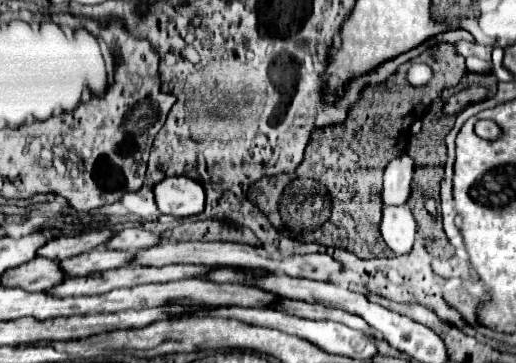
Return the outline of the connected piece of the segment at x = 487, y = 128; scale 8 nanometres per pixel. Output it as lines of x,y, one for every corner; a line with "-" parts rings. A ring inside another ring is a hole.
479,121
475,125
475,133
483,139
497,139
499,137
499,127
493,123
493,121

